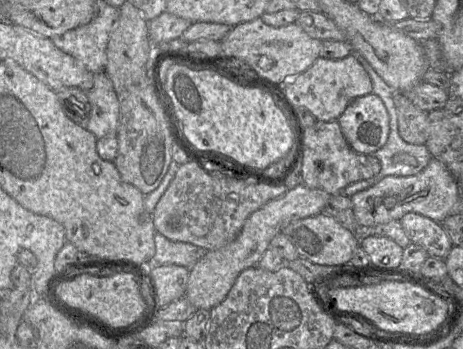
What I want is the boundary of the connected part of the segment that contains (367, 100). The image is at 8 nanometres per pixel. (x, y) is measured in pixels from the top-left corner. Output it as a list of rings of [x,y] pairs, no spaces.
[[[372,92],[351,101],[337,122],[358,154],[373,154],[387,142],[389,115],[383,101]]]

